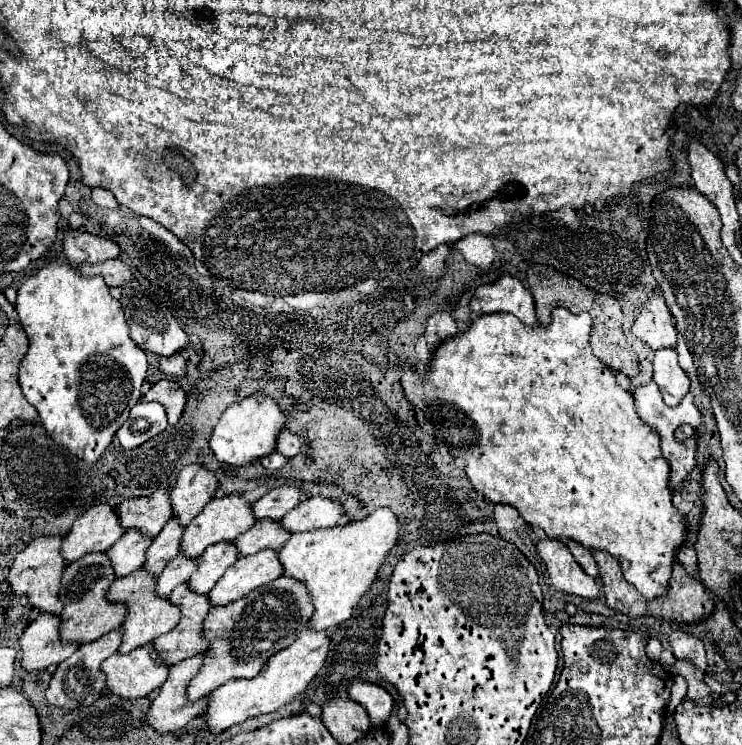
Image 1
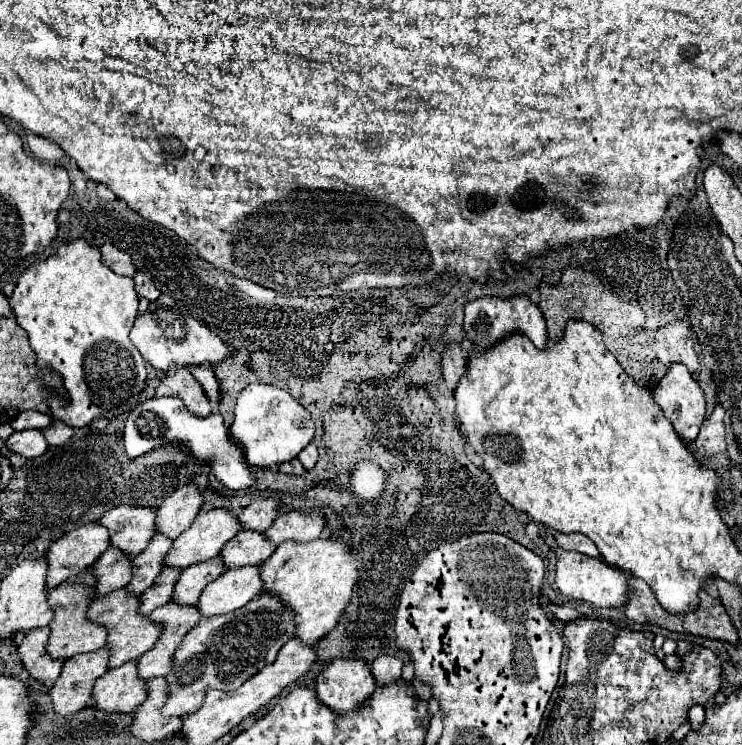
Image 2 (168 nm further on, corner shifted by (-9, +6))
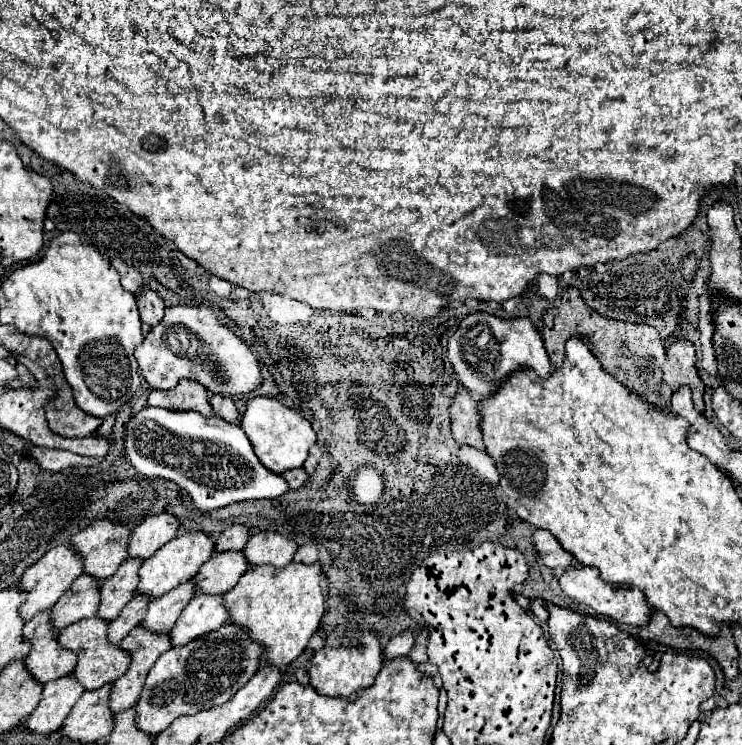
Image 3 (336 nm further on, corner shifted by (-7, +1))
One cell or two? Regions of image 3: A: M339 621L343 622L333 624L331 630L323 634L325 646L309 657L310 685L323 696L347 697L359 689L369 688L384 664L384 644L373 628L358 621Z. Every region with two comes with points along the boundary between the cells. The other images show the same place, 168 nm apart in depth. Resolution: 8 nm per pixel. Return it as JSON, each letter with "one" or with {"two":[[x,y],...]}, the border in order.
{"A":"one"}

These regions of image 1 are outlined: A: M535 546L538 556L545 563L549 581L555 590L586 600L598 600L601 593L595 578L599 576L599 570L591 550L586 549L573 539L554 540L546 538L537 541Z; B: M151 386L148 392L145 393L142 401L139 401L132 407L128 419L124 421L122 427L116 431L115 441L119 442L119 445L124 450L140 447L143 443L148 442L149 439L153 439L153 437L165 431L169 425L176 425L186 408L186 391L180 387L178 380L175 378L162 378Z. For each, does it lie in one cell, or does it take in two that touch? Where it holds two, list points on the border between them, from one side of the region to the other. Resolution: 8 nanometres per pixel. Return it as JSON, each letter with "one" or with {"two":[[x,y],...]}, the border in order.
{"A":{"two":[[563,540],[564,545],[579,566],[594,578]]},"B":{"two":[[142,401],[158,402],[164,408],[169,424]]}}

